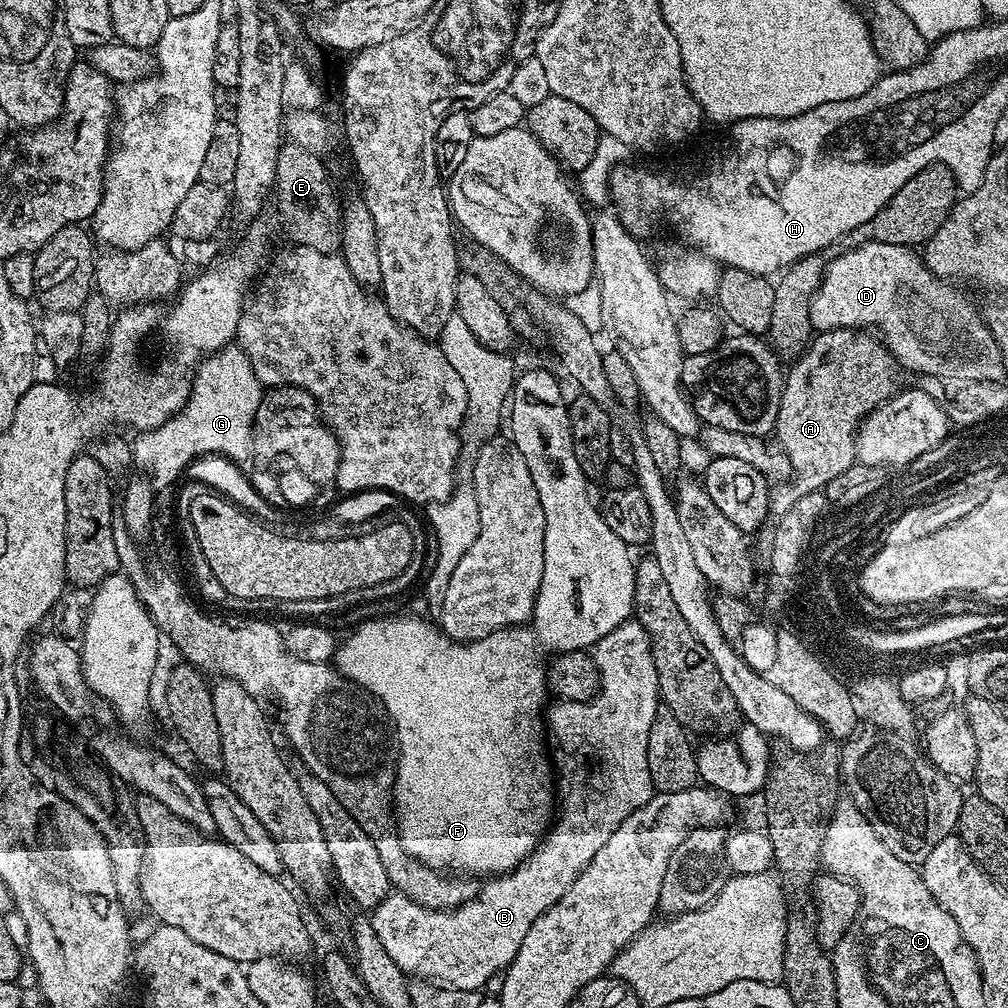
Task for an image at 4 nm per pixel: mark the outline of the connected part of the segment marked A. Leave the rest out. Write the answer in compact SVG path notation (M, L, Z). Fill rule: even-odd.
M835 328L813 335L808 347L797 356L800 357L797 358L796 365L792 369L789 367L784 377L784 389L780 395L774 429L775 443L778 448L780 443L779 451L786 464L792 467L793 476L789 484L780 484L777 488L775 485L771 489L768 510L776 518L784 516L786 510L798 502L798 498L823 490L829 482L838 478L838 474L842 474L842 470L850 470L850 466L857 463L856 434L860 430L860 423L879 404L892 399L901 387L901 365L892 357L892 351L885 346L883 339L877 338L868 330Z

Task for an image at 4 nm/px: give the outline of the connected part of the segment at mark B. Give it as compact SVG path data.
M629 618L596 643L591 658L600 675L599 692L590 700L560 700L546 712L546 728L552 731L552 740L556 743L554 772L558 777L558 811L536 849L512 871L485 879L472 899L463 901L459 906L447 910L427 908L403 892L392 890L377 908L371 909L372 929L378 934L378 942L386 946L386 954L390 954L390 958L394 958L396 965L409 977L462 990L480 990L487 980L495 981L518 954L518 946L522 946L526 930L530 930L536 919L550 910L550 906L554 906L570 886L574 886L574 880L582 870L586 870L586 866L590 866L598 850L606 846L610 834L614 834L630 814L650 802L654 789L650 778L648 743L656 711L662 706L652 640L639 620Z

